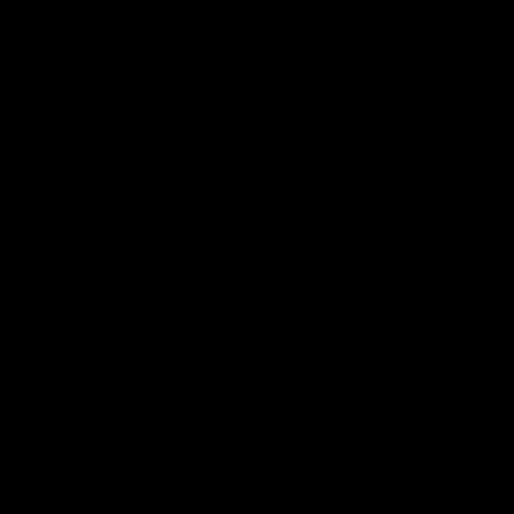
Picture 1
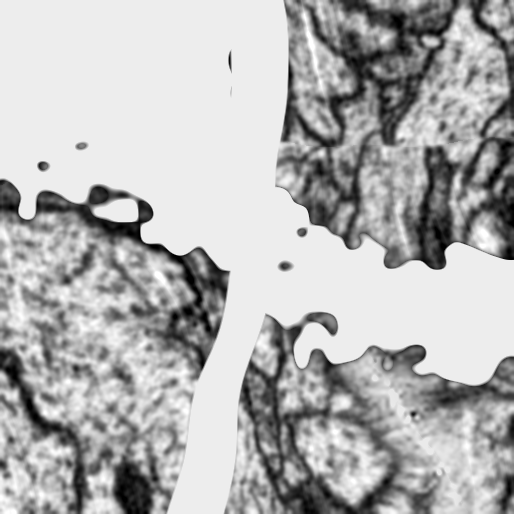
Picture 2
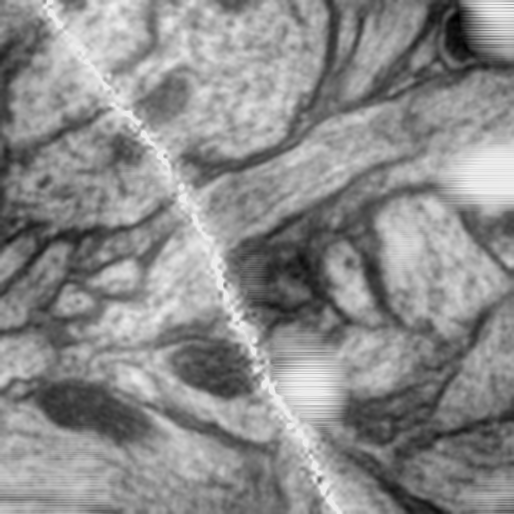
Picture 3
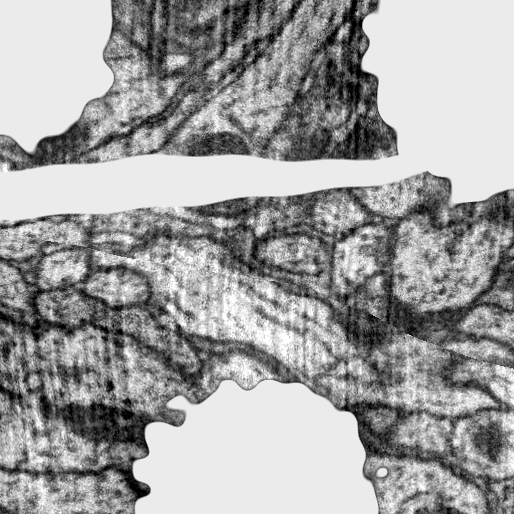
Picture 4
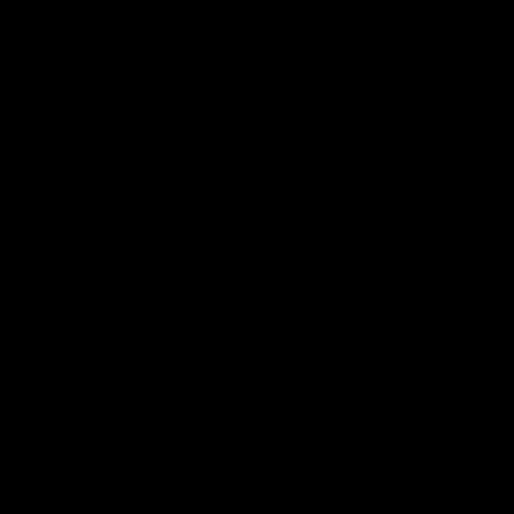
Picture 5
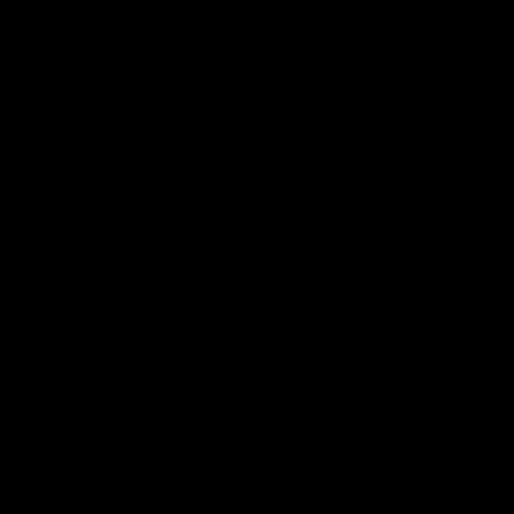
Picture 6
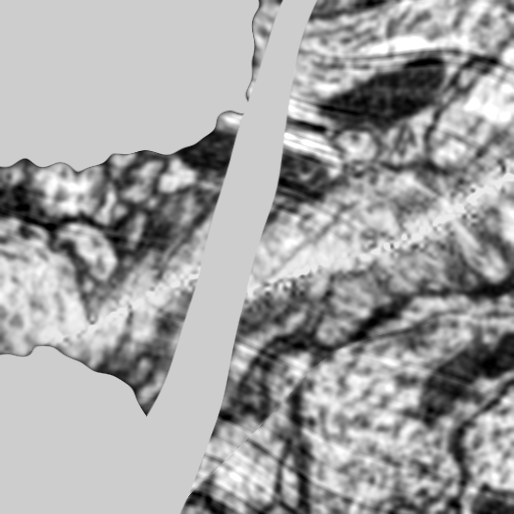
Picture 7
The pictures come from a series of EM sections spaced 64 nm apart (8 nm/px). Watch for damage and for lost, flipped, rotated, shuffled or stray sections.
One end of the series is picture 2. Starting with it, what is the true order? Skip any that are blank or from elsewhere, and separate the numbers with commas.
2, 4, 3, 7

